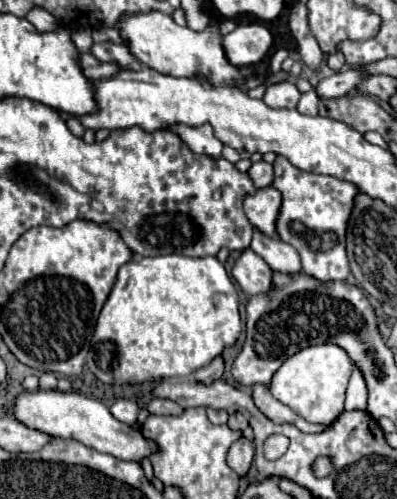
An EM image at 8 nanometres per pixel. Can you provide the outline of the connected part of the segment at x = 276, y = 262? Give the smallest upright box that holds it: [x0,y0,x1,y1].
[249,227,301,273]

